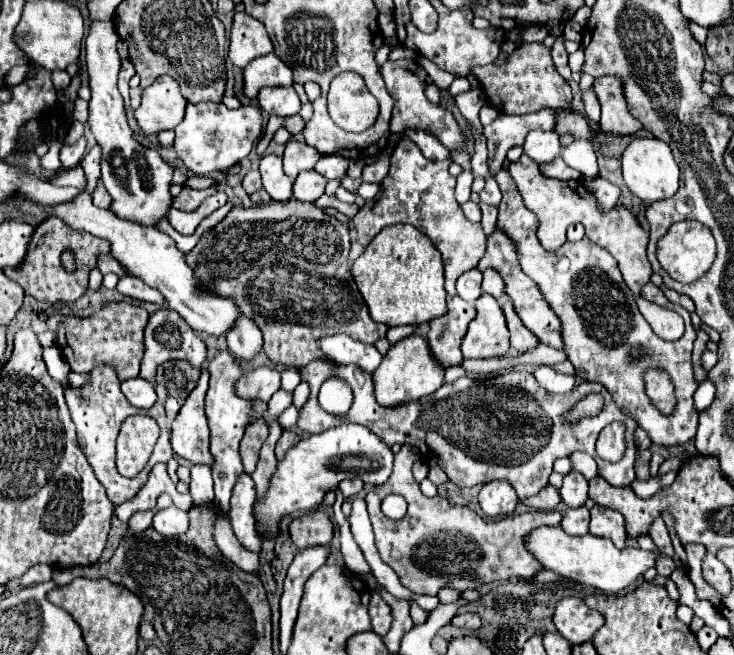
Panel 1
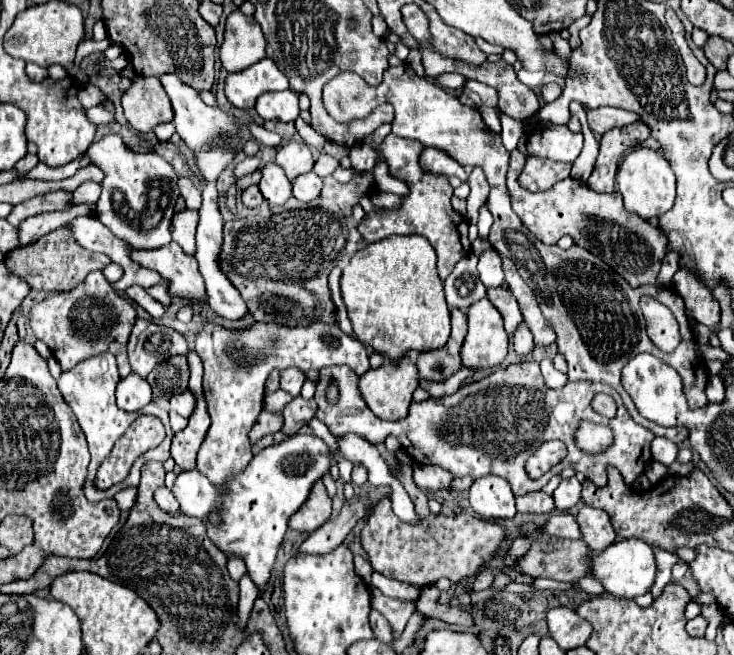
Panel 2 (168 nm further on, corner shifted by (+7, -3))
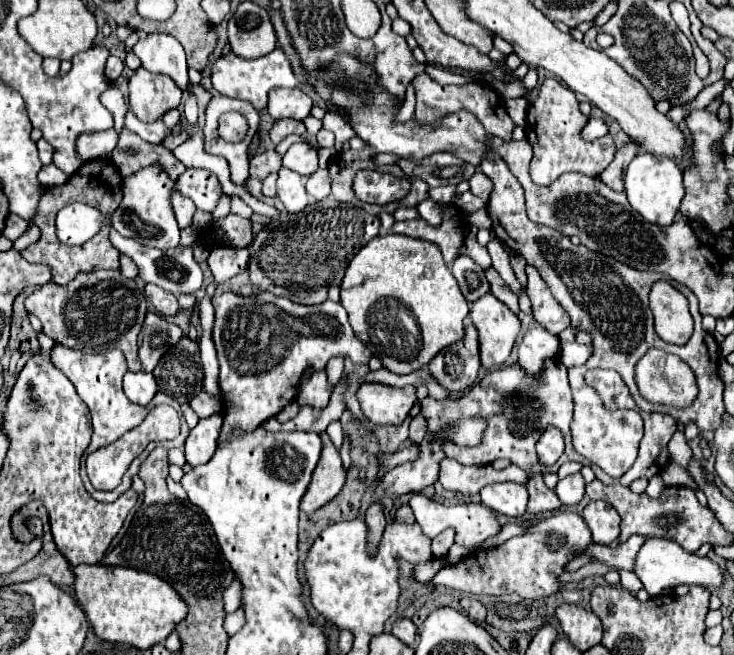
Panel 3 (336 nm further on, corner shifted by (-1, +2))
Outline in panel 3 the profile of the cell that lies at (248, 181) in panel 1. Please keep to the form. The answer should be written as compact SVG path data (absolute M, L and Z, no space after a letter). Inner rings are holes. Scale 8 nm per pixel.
M262 150L250 158L250 176L264 180L268 174L282 168L282 156L276 150Z

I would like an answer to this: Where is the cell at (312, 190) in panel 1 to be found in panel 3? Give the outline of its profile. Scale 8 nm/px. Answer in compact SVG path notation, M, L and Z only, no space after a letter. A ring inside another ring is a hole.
M318 170L306 180L306 190L312 198L324 200L330 194L330 176L328 170Z

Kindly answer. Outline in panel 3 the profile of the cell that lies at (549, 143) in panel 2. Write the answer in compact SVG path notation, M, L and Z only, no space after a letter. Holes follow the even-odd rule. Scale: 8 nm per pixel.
M590 118L586 128L582 130L582 138L586 140L596 140L596 138L602 138L608 134L608 126L602 118Z

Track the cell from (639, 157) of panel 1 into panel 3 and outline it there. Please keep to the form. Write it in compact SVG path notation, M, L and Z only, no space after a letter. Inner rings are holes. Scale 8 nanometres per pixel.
M640 152L634 156L626 170L626 196L630 200L630 206L648 222L658 226L670 226L674 222L674 216L678 212L680 200L684 198L684 186L682 186L682 172L676 166L674 160L662 160L654 162L650 154Z

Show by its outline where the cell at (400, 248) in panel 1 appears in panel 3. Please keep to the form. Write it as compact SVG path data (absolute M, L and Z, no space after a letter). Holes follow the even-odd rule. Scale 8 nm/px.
M402 234L376 236L352 258L340 286L340 304L348 312L348 320L356 338L372 352L372 356L380 358L386 370L394 374L410 374L414 370L420 370L422 366L430 364L430 360L442 348L458 342L464 336L464 318L470 312L468 302L462 296L456 278L444 264L438 246ZM392 298L412 310L416 326L392 326Z

